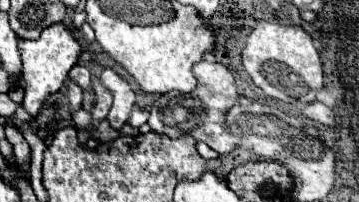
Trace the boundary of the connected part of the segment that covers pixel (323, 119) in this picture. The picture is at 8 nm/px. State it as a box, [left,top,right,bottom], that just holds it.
[301,101,337,127]

